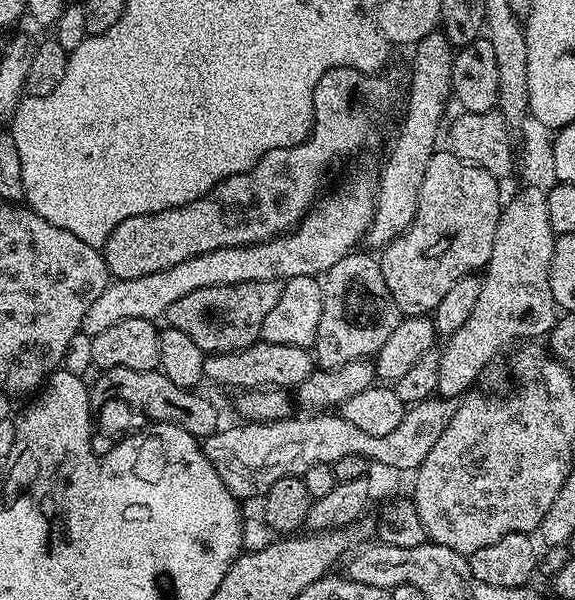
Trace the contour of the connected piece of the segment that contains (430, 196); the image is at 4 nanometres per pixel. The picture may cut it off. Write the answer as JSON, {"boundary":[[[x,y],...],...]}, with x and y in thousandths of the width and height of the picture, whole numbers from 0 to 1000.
{"boundary":[[[781,250],[757,252],[744,283],[737,283],[723,363],[706,387],[661,420],[675,490],[682,490],[701,528],[748,527],[800,463],[843,448],[856,430],[856,403],[863,403],[863,377],[873,362],[877,327],[866,322],[866,308],[866,295],[835,275],[803,267]]]}

